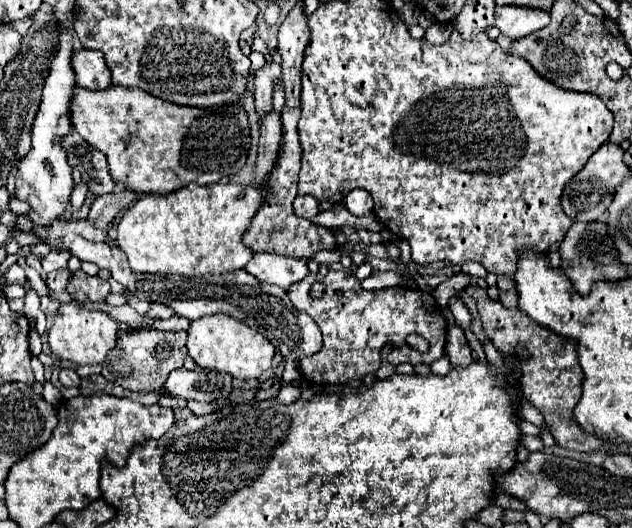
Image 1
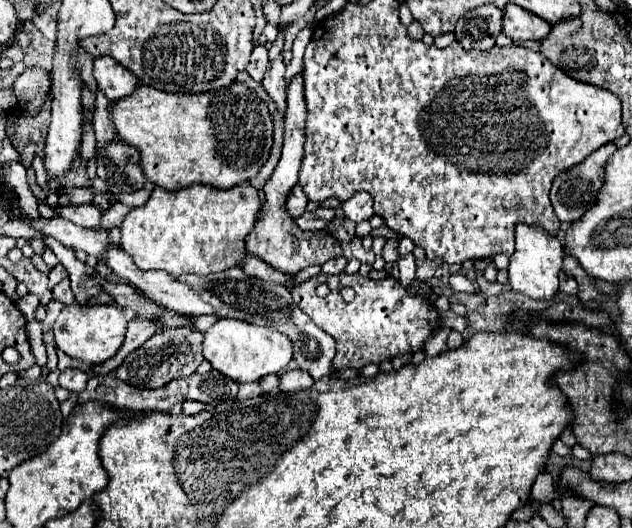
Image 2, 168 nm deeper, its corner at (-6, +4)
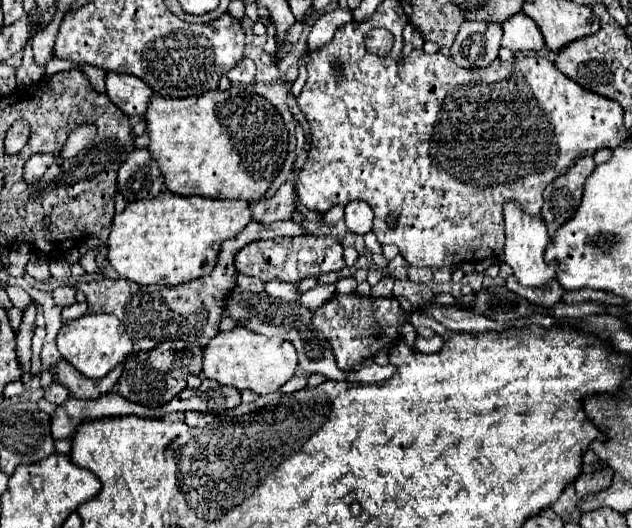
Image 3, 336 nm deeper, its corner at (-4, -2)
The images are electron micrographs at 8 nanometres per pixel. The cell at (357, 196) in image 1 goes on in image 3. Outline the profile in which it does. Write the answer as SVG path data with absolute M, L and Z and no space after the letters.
M354 200L354 202L346 204L344 220L346 220L348 230L354 232L354 234L364 236L368 230L372 230L372 216L374 216L372 208L366 202Z

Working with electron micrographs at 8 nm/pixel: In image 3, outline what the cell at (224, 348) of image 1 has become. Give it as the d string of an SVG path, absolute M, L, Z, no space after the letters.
M236 326L228 332L216 334L210 344L204 348L204 370L206 378L212 378L220 384L232 386L236 390L254 390L258 394L276 392L286 380L294 376L298 366L296 350L284 338L266 338L244 326Z

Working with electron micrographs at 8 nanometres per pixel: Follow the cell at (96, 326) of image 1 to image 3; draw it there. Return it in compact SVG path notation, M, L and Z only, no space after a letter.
M86 314L78 320L62 324L56 336L58 350L64 360L68 360L78 372L88 378L106 376L116 364L124 362L124 358L132 352L132 338L126 328L112 314Z

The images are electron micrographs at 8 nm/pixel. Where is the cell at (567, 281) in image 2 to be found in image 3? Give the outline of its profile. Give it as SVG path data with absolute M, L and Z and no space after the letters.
M510 276L508 282L506 282L506 286L512 292L516 292L516 294L524 296L526 300L530 300L532 304L546 306L546 308L552 308L554 304L558 304L562 300L562 294L564 294L564 288L556 280L550 280L544 288L524 288L524 286L516 284L516 278L514 276Z

